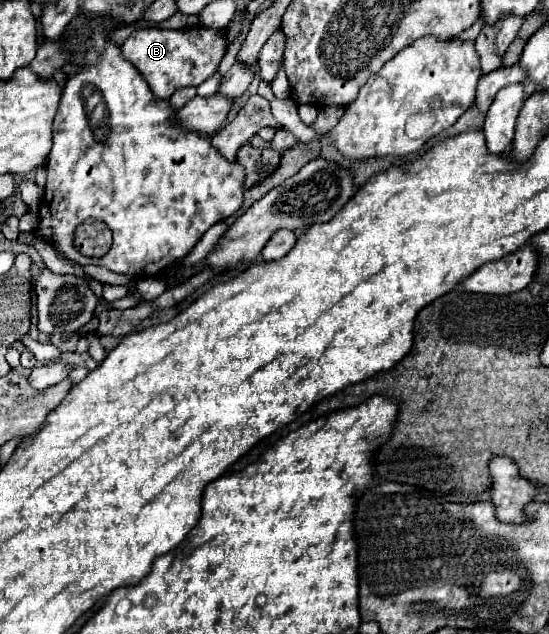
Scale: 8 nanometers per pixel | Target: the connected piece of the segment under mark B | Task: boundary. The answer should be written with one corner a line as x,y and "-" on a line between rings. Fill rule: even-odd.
195,26
189,30
165,30
165,28
137,28
121,46
123,58
129,60
147,80
153,96
159,100
169,100
171,94
185,86
199,86
209,76
215,74
223,54
227,48
227,40
221,32

